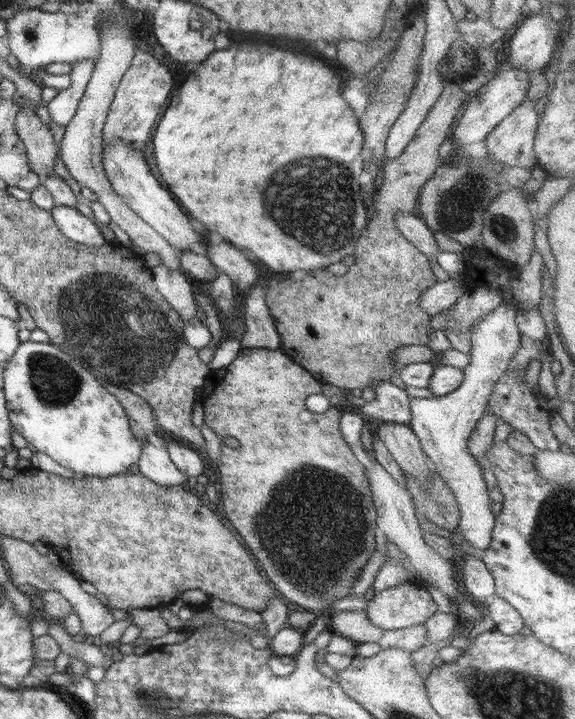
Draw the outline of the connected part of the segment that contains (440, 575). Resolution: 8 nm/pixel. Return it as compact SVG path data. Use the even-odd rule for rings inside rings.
M362 446L355 452L359 458L359 462L364 466L366 476L370 480L370 491L372 491L372 499L376 507L377 517L375 523L379 534L390 539L400 550L403 550L408 558L408 562L412 564L412 568L416 569L419 578L426 581L426 586L439 588L447 598L452 602L455 612L464 622L469 622L472 626L480 622L484 616L482 610L478 609L478 603L466 592L462 586L457 585L456 580L452 577L452 560L444 559L444 557L434 550L430 545L425 543L423 539L423 530L420 529L419 521L415 515L415 502L412 499L412 493L405 486L400 485L394 480L395 478L376 460L374 456L364 449Z

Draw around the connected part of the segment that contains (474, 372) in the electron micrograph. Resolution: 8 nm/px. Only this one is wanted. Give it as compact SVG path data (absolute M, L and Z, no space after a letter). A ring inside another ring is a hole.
M511 304L495 308L471 326L469 330L471 333L468 338L470 343L470 362L469 365L462 369L464 380L458 388L454 389L454 392L446 396L432 398L411 397L409 404L412 418L409 423L410 429L420 440L422 449L431 460L435 472L445 480L448 490L450 490L454 500L458 503L461 517L457 528L462 530L464 539L471 542L476 549L481 551L485 551L490 546L495 517L490 509L490 503L492 503L489 498L490 491L488 491L487 484L484 481L484 477L482 477L482 471L485 468L482 468L481 462L474 459L474 455L468 453L468 438L470 438L470 434L474 431L478 420L484 416L488 409L489 398L491 397L494 385L509 368L510 359L514 358L516 352L520 350L522 334L517 321L514 320L515 313L513 309L514 307Z

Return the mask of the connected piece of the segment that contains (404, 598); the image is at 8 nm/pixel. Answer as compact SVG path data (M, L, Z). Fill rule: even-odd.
M406 582L376 592L365 611L374 626L398 630L424 624L439 610L428 588L416 588Z

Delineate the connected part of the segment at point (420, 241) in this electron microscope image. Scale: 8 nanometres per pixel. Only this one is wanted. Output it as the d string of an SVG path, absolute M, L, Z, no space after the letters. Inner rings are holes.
M396 211L394 221L396 221L397 229L402 233L402 236L409 240L420 252L432 258L436 258L440 254L440 249L434 240L434 231L428 228L415 214Z

